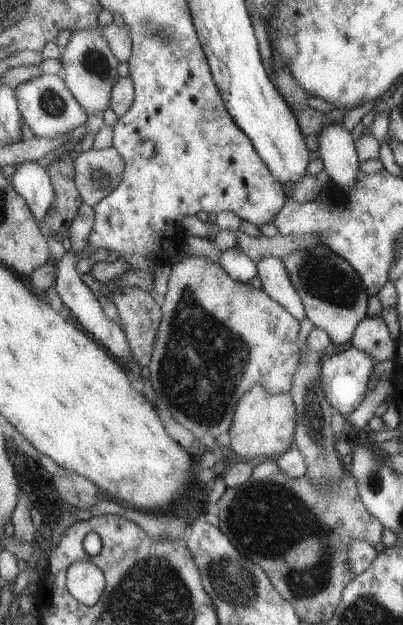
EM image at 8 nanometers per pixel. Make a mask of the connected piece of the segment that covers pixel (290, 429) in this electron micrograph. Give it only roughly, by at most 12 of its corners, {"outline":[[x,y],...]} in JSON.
{"outline":[[256,384],[229,432],[244,460],[276,458],[295,441],[291,394]]}

